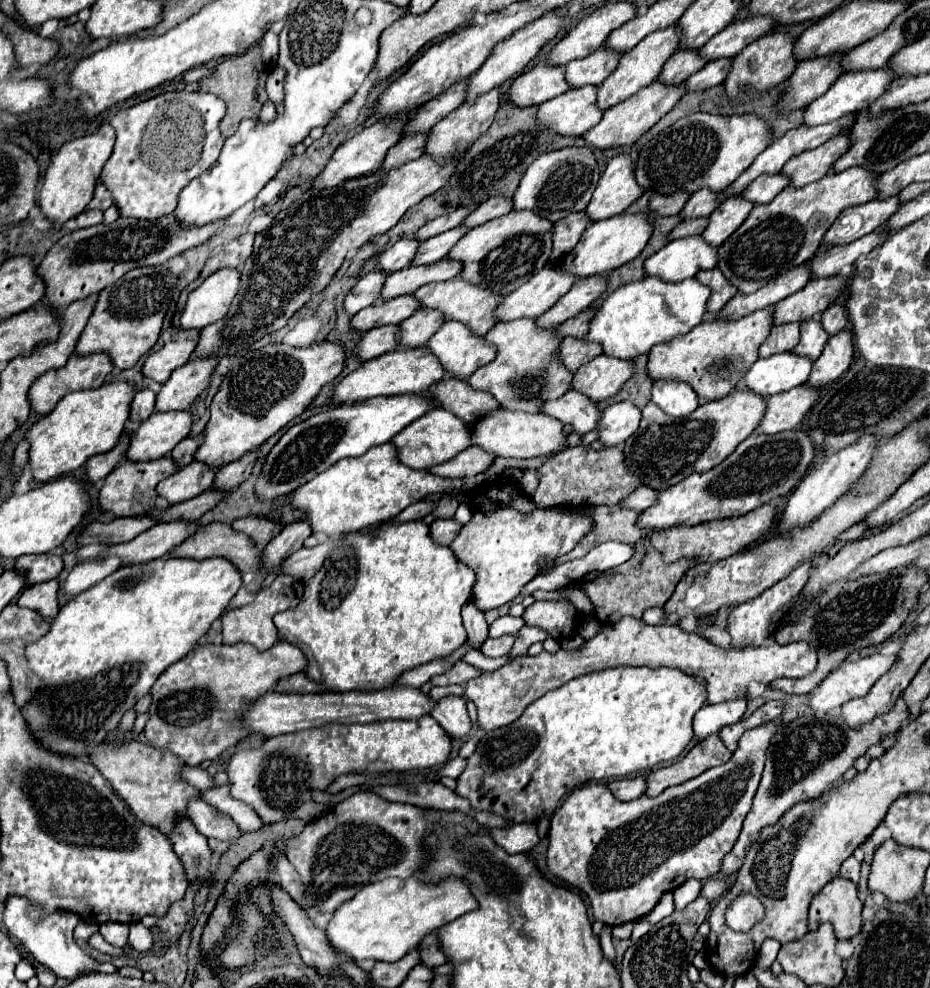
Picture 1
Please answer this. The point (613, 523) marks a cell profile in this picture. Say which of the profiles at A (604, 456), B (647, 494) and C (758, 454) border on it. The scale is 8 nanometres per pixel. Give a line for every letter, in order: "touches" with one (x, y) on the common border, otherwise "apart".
A: touches (605, 505)
B: touches (630, 507)
C: touches (640, 526)

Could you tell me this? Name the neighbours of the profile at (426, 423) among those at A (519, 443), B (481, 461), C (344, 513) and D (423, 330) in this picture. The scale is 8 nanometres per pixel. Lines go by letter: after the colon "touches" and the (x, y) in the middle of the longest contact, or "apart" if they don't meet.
A: touches (471, 435)
B: touches (450, 459)
C: touches (401, 461)
D: apart

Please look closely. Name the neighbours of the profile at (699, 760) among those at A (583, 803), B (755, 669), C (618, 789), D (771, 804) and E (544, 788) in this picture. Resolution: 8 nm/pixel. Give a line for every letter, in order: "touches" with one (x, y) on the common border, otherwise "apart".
A: touches (689, 779)
B: apart
C: touches (645, 784)
D: apart
E: touches (661, 765)

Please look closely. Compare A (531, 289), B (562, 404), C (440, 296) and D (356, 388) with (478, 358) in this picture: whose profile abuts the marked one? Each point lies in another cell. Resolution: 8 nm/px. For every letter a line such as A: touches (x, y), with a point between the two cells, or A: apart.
A: apart
B: apart
C: touches (466, 326)
D: touches (437, 360)

